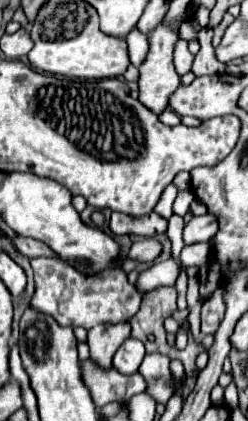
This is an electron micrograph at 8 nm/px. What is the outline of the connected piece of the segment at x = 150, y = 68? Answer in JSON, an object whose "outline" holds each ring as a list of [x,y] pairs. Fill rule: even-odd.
{"outline":[[[162,19],[158,23],[158,27],[154,27],[150,33],[148,33],[148,55],[146,59],[142,61],[140,65],[140,103],[146,105],[150,111],[154,113],[162,113],[166,107],[168,107],[168,97],[178,89],[180,85],[180,77],[174,69],[174,61],[172,61],[172,55],[174,55],[174,47],[178,43],[178,33]]]}

